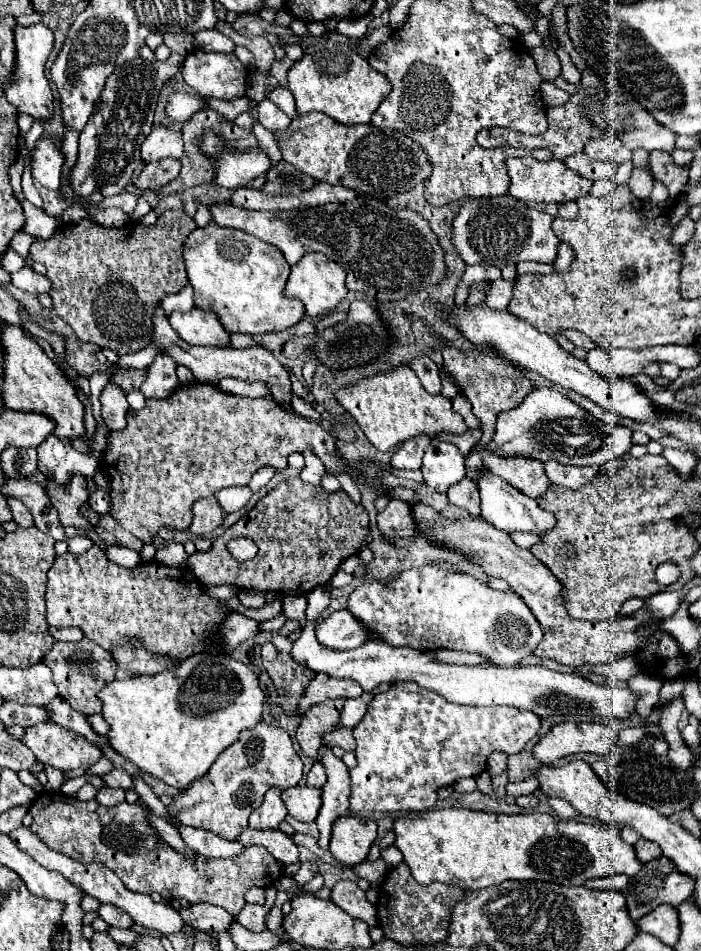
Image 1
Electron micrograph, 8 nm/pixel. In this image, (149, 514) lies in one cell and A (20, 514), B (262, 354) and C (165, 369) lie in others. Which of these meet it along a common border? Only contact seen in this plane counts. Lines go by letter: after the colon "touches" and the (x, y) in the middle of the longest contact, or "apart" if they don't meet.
A: apart
B: touches (208, 383)
C: touches (163, 396)

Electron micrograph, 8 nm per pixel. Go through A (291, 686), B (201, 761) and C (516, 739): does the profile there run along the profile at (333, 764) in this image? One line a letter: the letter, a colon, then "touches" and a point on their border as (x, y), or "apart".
A: apart
B: apart
C: touches (350, 789)

